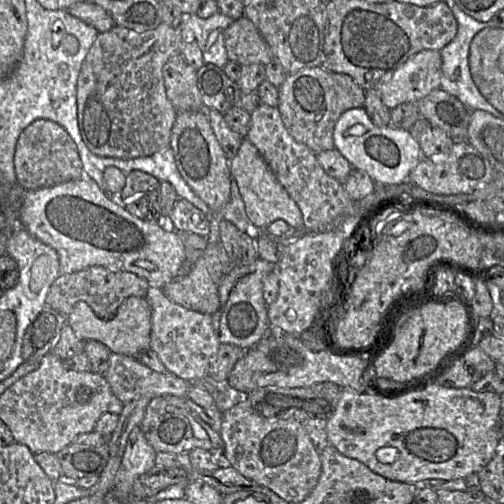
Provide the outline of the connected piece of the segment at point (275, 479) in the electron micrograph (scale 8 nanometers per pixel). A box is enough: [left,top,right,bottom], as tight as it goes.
[219,394,320,502]

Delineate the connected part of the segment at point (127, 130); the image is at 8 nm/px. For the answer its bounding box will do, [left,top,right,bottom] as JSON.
[77,22,183,159]

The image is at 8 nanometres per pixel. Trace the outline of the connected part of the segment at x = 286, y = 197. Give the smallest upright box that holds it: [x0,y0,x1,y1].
[229,139,304,230]

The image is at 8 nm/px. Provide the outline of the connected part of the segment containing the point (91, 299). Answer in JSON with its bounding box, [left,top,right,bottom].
[45,266,149,320]

